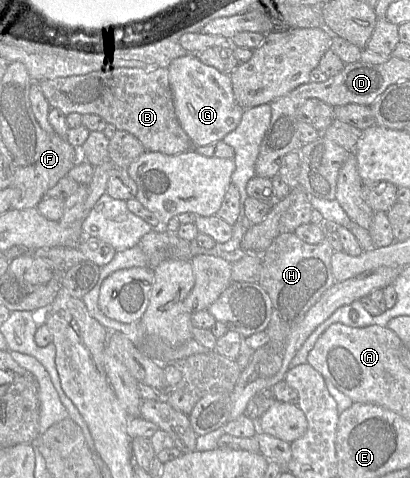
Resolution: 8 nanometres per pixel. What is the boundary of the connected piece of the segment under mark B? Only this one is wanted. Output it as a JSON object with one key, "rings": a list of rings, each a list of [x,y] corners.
{"rings":[[[108,68],[43,80],[38,84],[52,108],[59,109],[64,115],[99,115],[118,130],[134,135],[146,151],[177,155],[192,149],[192,143],[175,115],[168,68]]]}

